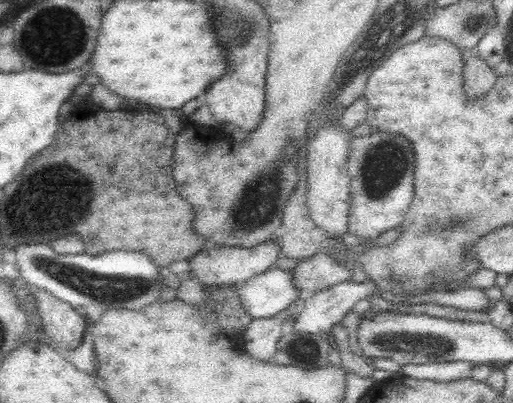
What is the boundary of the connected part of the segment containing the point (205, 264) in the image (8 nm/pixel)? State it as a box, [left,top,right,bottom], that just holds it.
[187,239,281,288]

